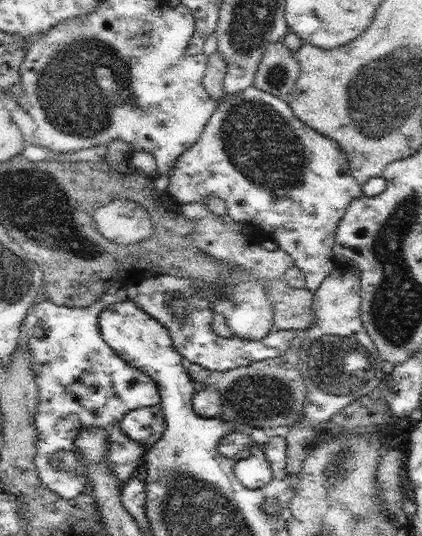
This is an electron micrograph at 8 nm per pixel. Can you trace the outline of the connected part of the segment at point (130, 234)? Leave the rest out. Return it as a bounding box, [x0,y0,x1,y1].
[94,198,154,244]

